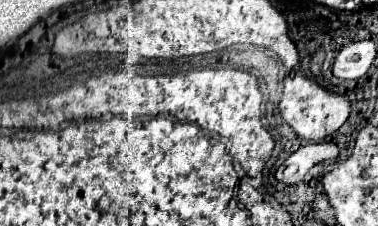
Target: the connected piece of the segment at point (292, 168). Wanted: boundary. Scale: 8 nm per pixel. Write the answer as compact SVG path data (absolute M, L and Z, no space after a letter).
M332 140L310 142L286 158L286 162L276 170L276 180L284 184L298 184L314 164L322 160L334 160L336 156L338 146Z

